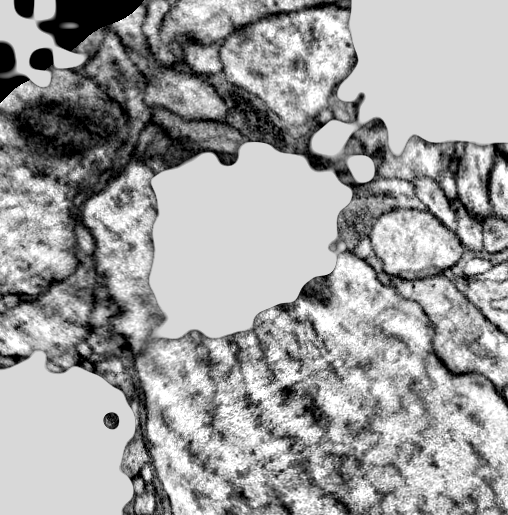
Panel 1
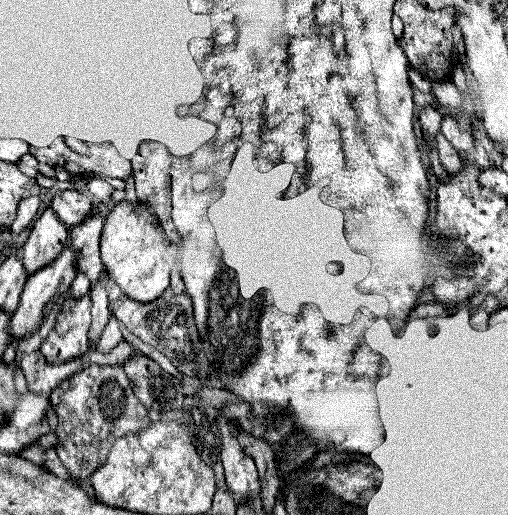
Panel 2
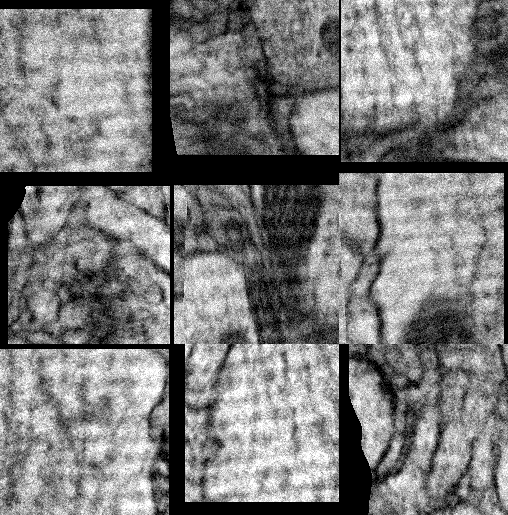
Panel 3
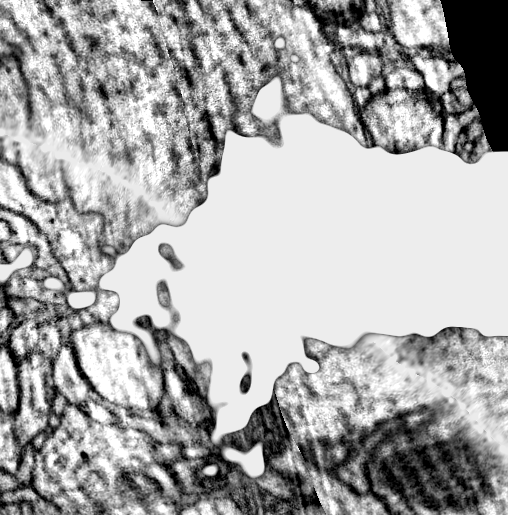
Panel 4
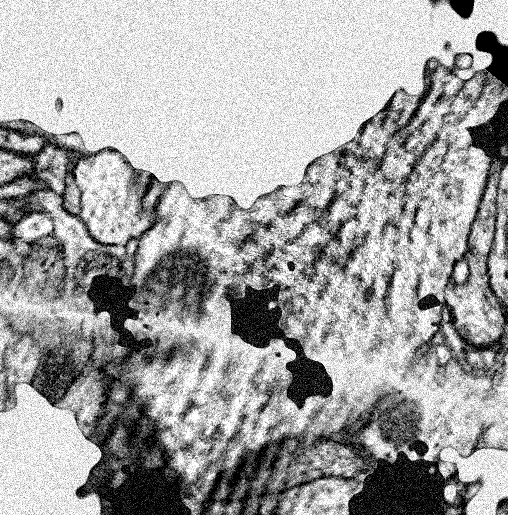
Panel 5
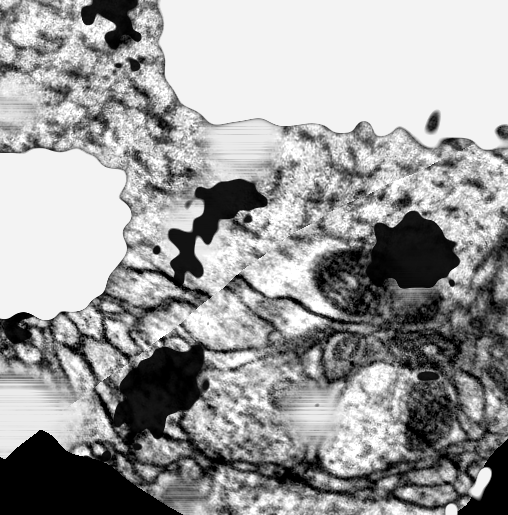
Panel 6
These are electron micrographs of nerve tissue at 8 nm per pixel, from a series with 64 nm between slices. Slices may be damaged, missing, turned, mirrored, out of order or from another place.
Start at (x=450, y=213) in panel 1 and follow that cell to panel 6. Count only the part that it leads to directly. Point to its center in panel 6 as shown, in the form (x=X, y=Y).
(x=116, y=330)

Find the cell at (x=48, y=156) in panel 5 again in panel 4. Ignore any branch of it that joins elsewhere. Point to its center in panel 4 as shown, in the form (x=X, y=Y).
(x=49, y=339)

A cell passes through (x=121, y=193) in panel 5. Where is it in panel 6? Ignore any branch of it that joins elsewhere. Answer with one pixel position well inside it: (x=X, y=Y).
(x=218, y=318)

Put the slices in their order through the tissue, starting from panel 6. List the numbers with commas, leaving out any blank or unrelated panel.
6, 3, 4, 1, 2, 5

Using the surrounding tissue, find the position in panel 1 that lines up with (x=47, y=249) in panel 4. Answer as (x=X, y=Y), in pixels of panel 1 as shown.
(x=504, y=334)

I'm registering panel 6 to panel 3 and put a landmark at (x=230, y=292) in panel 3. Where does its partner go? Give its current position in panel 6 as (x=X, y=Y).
(x=380, y=384)

